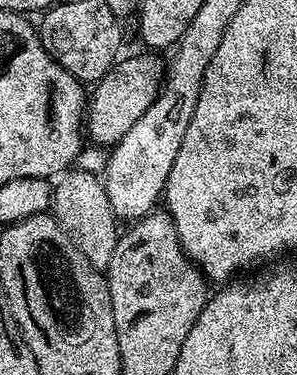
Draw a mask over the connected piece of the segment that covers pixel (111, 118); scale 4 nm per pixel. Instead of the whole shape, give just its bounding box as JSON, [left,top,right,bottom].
[84,54,166,149]

